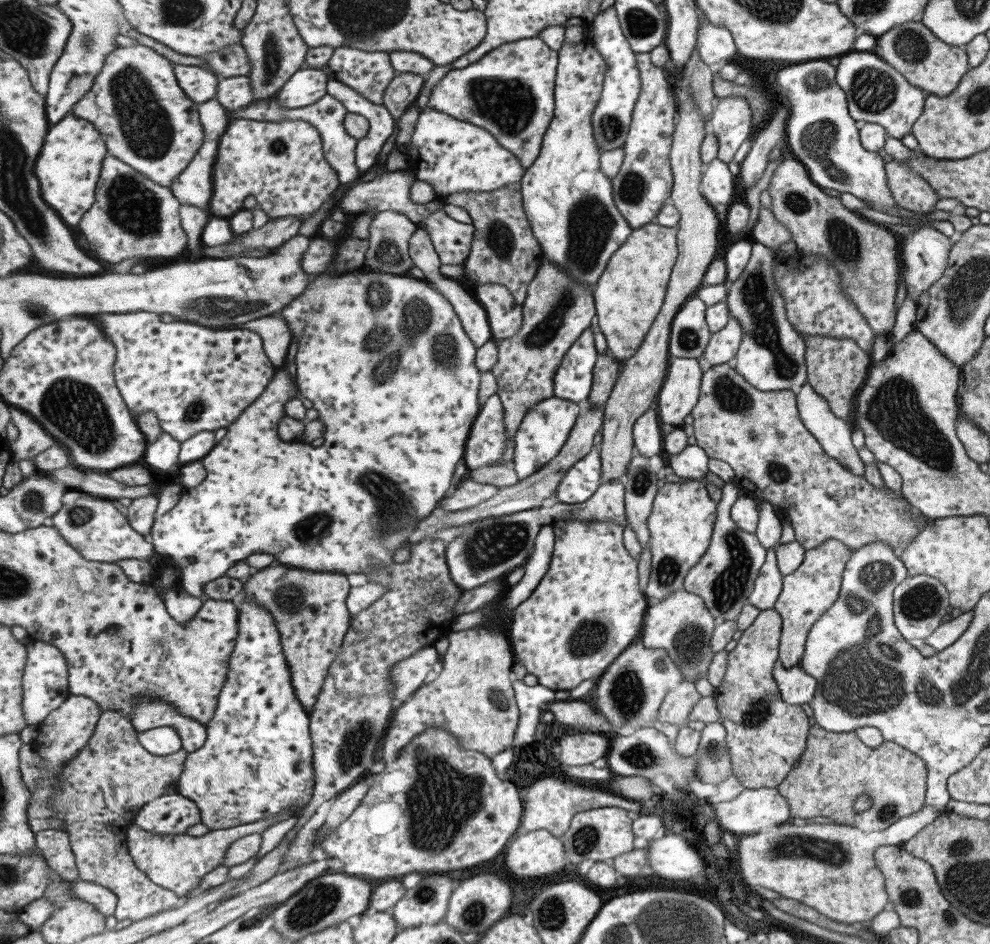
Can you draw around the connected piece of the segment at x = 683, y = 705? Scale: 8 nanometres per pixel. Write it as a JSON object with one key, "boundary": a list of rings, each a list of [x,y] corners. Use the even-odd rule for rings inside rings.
{"boundary":[[[682,680],[666,696],[660,708],[658,724],[673,723],[676,728],[685,726],[690,710],[699,701],[699,696],[693,683]]]}

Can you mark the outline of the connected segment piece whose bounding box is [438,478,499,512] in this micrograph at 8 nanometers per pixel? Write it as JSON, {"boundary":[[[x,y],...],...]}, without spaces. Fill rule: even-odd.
{"boundary":[[[470,478],[462,480],[454,490],[453,495],[449,496],[449,499],[443,499],[438,508],[453,512],[461,511],[479,506],[482,502],[487,502],[497,495],[499,495],[499,488],[477,483],[476,480]]]}

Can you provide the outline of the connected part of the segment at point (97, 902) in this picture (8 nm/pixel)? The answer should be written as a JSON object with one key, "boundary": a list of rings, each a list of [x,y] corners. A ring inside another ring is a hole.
{"boundary":[[[79,879],[72,886],[72,894],[83,898],[85,903],[95,905],[95,908],[105,916],[115,916],[116,914],[118,896],[109,887]]]}

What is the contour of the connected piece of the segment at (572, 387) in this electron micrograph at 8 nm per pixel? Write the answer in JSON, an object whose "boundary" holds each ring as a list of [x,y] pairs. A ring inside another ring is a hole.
{"boundary":[[[589,327],[579,338],[572,348],[565,354],[555,377],[555,397],[569,399],[570,401],[583,404],[588,402],[592,394],[594,383],[594,369],[600,358],[599,352],[595,349],[595,332]]]}

